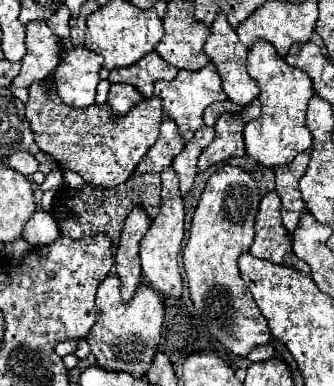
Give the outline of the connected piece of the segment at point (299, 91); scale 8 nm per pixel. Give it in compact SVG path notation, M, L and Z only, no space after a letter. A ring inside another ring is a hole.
M257 41L253 47L249 47L247 55L247 69L259 85L261 101L261 115L245 125L247 155L265 167L287 165L295 155L307 151L313 145L311 131L305 125L307 101L315 95L311 79L305 71L287 65L287 61L277 55L269 41Z

